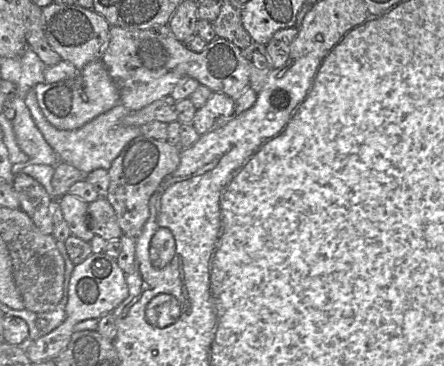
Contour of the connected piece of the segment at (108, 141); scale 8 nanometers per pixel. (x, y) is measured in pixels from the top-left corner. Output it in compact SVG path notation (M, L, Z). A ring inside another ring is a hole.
M30 90L25 95L24 102L35 125L42 133L45 141L58 155L60 161L74 166L84 174L88 174L99 168L108 170L124 147L133 139L142 135L140 127L121 125L121 119L124 116L130 111L136 111L129 110L121 103L77 129L60 130L51 125L43 115L34 90Z

